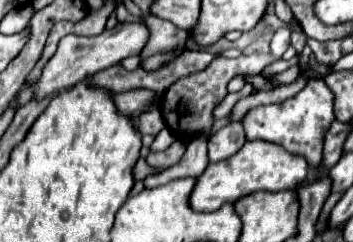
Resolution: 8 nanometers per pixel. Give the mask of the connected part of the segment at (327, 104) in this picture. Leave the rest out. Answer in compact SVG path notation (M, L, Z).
M323 78L311 79L299 94L283 100L281 104L255 106L243 118L243 128L247 140L267 140L283 146L291 154L301 154L315 168L323 160L323 132L327 124L335 120L331 88L327 88Z

